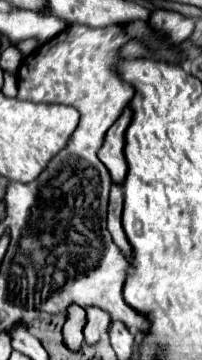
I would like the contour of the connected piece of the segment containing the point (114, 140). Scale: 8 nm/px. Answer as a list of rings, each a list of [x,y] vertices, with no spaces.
[[[126,108],[122,112],[122,116],[114,122],[114,126],[106,132],[104,144],[98,152],[100,162],[108,168],[112,182],[118,184],[118,186],[124,182],[124,176],[126,176],[126,170],[128,170],[126,160],[124,160],[124,132],[130,124],[130,118],[132,118],[132,112],[130,112],[130,108]]]

